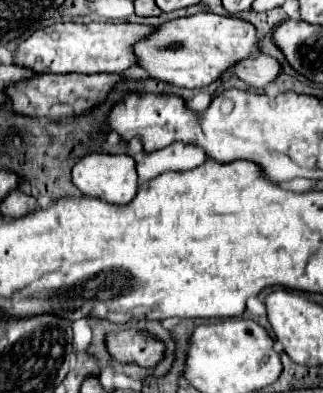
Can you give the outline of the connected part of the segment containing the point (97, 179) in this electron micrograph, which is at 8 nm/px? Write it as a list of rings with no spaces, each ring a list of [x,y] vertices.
[[[92,153],[80,159],[72,169],[72,183],[88,197],[104,199],[112,205],[128,203],[138,189],[138,175],[136,175],[136,163],[128,155],[106,155],[106,153]]]

